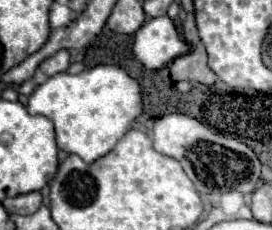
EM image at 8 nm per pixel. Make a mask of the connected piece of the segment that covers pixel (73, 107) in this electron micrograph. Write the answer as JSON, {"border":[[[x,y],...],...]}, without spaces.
{"border":[[[96,65],[78,75],[56,73],[28,97],[28,113],[44,115],[54,123],[58,149],[82,157],[86,163],[106,155],[142,113],[140,85],[116,65]]]}

